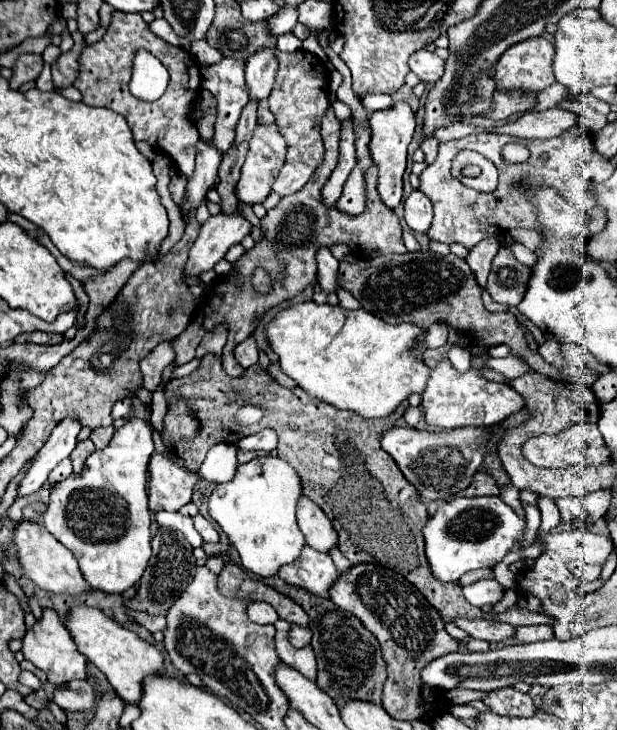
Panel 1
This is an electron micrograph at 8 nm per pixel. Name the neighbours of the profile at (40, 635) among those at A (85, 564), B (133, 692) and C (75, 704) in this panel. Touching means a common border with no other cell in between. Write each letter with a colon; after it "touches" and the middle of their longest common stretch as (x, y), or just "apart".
A: apart
B: touches (74, 642)
C: touches (71, 681)

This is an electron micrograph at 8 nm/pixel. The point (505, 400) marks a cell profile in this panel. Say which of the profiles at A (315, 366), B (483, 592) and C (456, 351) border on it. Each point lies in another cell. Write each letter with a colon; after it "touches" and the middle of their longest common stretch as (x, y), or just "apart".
A: touches (426, 382)
B: apart
C: touches (455, 368)

